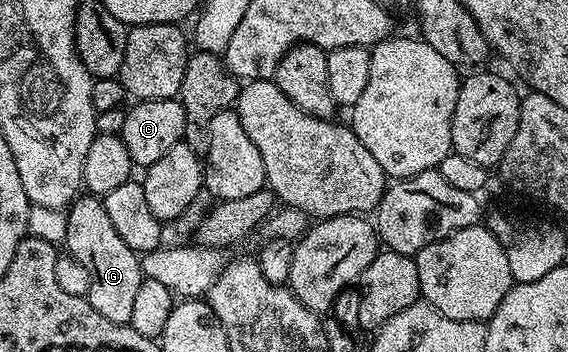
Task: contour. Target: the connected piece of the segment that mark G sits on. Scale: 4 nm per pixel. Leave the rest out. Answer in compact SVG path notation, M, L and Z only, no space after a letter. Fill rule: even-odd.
M91 194L77 195L67 209L67 214L68 225L64 244L88 275L88 304L94 306L94 310L98 310L102 318L110 318L110 322L130 324L134 297L142 279L140 256L133 252L130 246L126 246L118 230L114 230L101 197Z

